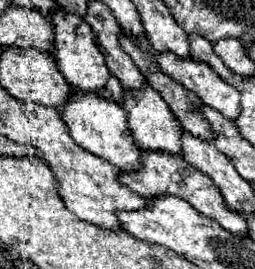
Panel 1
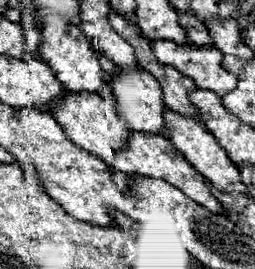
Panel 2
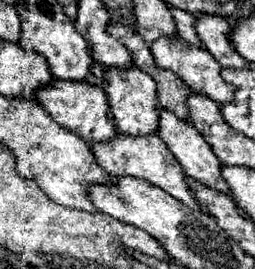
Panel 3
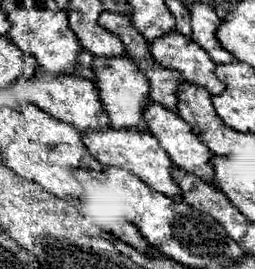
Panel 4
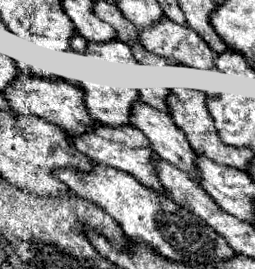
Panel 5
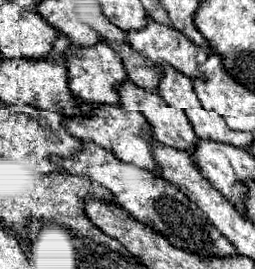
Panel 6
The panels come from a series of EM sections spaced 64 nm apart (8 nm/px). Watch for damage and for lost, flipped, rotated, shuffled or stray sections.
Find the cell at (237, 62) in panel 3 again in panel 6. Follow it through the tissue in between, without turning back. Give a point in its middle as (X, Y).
(181, 9)

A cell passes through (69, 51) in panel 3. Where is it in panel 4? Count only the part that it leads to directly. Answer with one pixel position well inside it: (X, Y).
(38, 26)

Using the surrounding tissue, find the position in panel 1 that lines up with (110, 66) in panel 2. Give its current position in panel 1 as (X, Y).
(109, 77)

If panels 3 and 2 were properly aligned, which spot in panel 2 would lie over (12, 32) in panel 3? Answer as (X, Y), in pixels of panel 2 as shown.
(9, 45)

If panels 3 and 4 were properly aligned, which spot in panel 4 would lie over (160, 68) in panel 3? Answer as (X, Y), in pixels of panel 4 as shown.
(162, 69)

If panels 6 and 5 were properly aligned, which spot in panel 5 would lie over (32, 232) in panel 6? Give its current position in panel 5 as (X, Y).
(23, 238)

